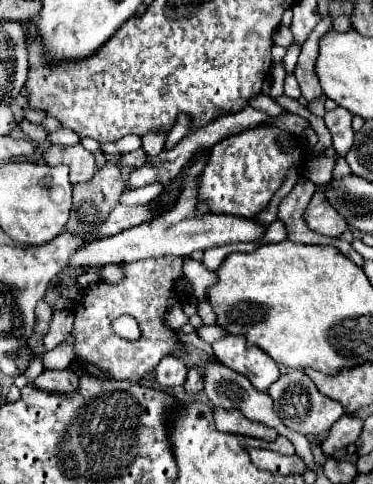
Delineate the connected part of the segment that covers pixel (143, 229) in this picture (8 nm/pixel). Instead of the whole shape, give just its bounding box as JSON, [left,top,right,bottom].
[69,179,267,267]

